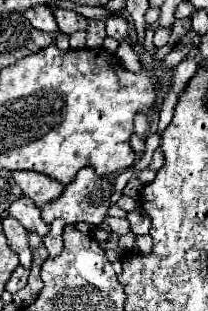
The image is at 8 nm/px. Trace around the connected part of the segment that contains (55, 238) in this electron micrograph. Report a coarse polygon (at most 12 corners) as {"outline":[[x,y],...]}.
{"outline":[[54,221],[44,237],[44,247],[50,257],[62,251],[62,227],[66,223]]}

